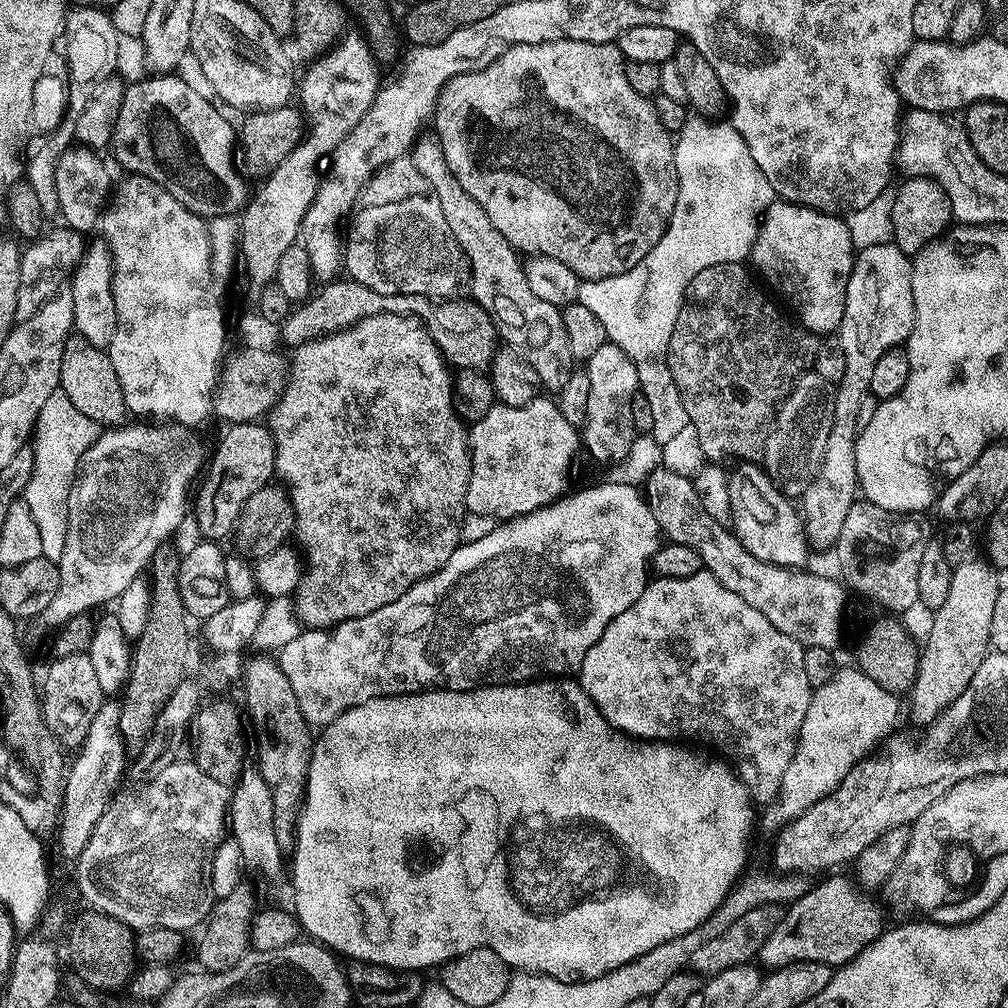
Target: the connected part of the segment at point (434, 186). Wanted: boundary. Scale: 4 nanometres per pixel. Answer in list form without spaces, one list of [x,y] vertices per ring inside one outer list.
[[[421,131],[410,148],[410,155],[414,170],[426,178],[429,193],[438,198],[442,218],[446,218],[446,226],[458,242],[466,261],[467,275],[468,272],[472,275],[471,299],[492,317],[499,339],[523,360],[530,362],[534,374],[538,374],[541,389],[559,394],[562,386],[566,386],[566,378],[570,378],[574,370],[561,309],[550,302],[542,302],[542,298],[530,290],[530,282],[526,282],[516,249],[506,242],[506,238],[502,238],[502,234],[498,234],[498,230],[494,230],[494,222],[486,218],[486,210],[482,210],[482,206],[478,206],[478,202],[462,190],[462,185],[458,183],[458,178],[454,178],[446,162],[446,154],[442,154],[440,138],[435,131]]]

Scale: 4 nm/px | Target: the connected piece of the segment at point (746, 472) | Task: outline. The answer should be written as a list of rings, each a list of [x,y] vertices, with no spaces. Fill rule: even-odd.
[[[740,462],[735,467],[736,469],[731,469],[728,477],[730,510],[732,512],[731,531],[736,533],[736,536],[742,542],[742,546],[746,546],[746,550],[750,550],[750,554],[754,554],[754,558],[762,558],[762,562],[770,562],[783,568],[803,569],[807,565],[804,563],[808,560],[810,545],[807,536],[802,531],[802,516],[797,505],[776,488],[774,481],[759,463]]]

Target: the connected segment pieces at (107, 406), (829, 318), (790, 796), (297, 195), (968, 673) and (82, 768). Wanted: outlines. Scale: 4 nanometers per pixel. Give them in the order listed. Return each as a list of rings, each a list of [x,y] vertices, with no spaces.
[[[73,335],[64,343],[64,353],[60,358],[59,391],[64,392],[66,398],[70,398],[70,402],[74,402],[74,406],[78,406],[78,410],[82,414],[86,414],[86,418],[90,418],[95,424],[116,426],[125,419],[126,409],[122,386],[118,386],[118,376],[114,374],[114,366],[110,362],[107,351],[94,347],[80,335]]]
[[[779,198],[764,211],[750,253],[751,267],[764,275],[763,283],[768,283],[796,311],[801,328],[817,334],[839,329],[853,259],[850,230],[841,217]]]
[[[855,666],[837,667],[836,673],[822,687],[815,689],[810,698],[810,706],[806,710],[806,718],[802,718],[802,730],[794,750],[794,758],[790,758],[790,766],[786,766],[786,774],[782,774],[780,792],[776,795],[775,807],[780,807],[780,816],[784,822],[798,819],[814,802],[826,798],[850,774],[850,770],[866,756],[873,755],[893,735],[896,719],[902,716],[897,693],[882,690],[874,678],[866,678],[866,674]]]
[[[345,35],[324,55],[317,57],[307,65],[304,77],[298,80],[298,101],[306,117],[306,135],[300,145],[278,166],[263,177],[264,185],[251,193],[250,199],[239,213],[240,247],[238,249],[242,268],[248,271],[256,286],[273,283],[278,260],[285,250],[297,243],[300,234],[300,222],[314,194],[318,183],[316,163],[329,157],[362,122],[366,110],[374,102],[377,92],[382,87],[382,79],[376,74],[377,63],[374,61],[368,43],[361,35]]]
[[[973,558],[955,565],[950,578],[950,594],[941,608],[931,617],[928,641],[920,648],[920,665],[916,681],[910,693],[912,709],[907,709],[916,724],[933,724],[943,712],[970,686],[970,678],[978,671],[978,666],[987,658],[992,643],[992,623],[994,622],[994,602],[1002,584],[997,569],[985,559]]]
[[[105,702],[94,715],[76,761],[71,761],[64,777],[64,805],[60,808],[60,848],[71,858],[77,858],[90,841],[98,820],[114,799],[114,793],[120,787],[120,776],[126,772],[126,749],[120,734],[120,705]]]

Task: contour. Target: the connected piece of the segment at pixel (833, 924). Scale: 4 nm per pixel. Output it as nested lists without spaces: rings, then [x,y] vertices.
[[[832,874],[829,880],[824,880],[820,885],[809,887],[808,891],[803,892],[799,898],[792,901],[791,904],[787,905],[784,917],[778,922],[777,928],[774,929],[774,934],[770,934],[770,938],[766,938],[766,942],[762,946],[758,960],[765,969],[775,970],[778,968],[785,968],[791,964],[805,964],[807,960],[810,962],[822,962],[823,964],[830,964],[833,966],[839,966],[842,964],[848,964],[851,960],[858,955],[862,950],[866,950],[874,941],[880,937],[882,931],[882,925],[880,925],[880,912],[876,909],[876,904],[872,901],[872,898],[869,898],[863,891],[858,890],[857,885],[853,883],[851,879],[848,880],[844,876],[836,876],[840,874]]]

